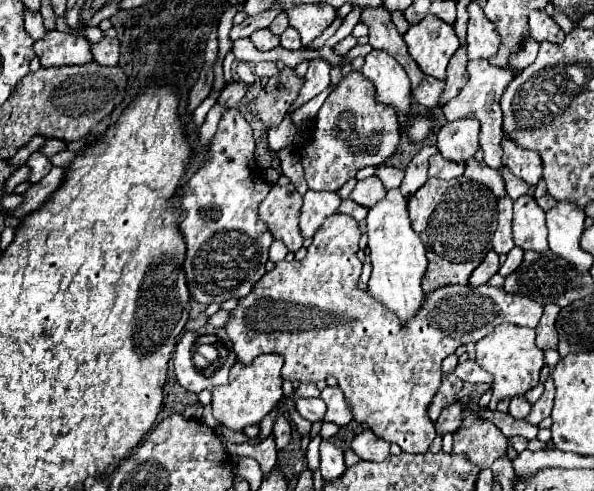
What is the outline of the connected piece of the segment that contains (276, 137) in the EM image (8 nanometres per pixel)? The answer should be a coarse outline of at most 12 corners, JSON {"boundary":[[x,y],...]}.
{"boundary":[[286,114],[279,126],[269,129],[269,149],[291,145],[297,126]]}

